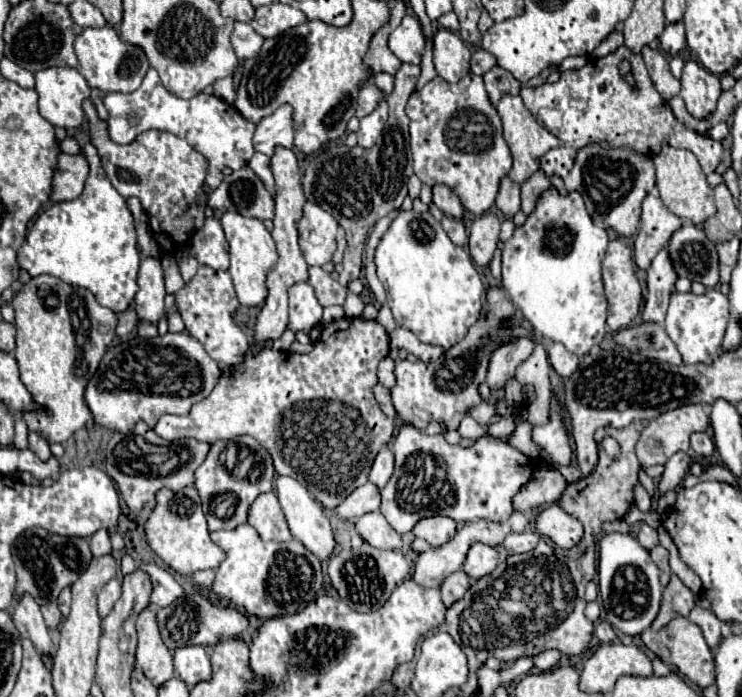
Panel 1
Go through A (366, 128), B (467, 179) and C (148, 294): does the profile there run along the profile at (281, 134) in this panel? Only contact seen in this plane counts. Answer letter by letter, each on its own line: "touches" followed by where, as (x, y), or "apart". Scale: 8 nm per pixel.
A: apart
B: apart
C: apart

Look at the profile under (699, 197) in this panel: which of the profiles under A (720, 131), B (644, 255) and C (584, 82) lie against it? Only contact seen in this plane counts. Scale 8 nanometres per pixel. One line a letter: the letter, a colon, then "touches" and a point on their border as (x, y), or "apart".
A: apart
B: touches (666, 206)
C: touches (682, 148)

